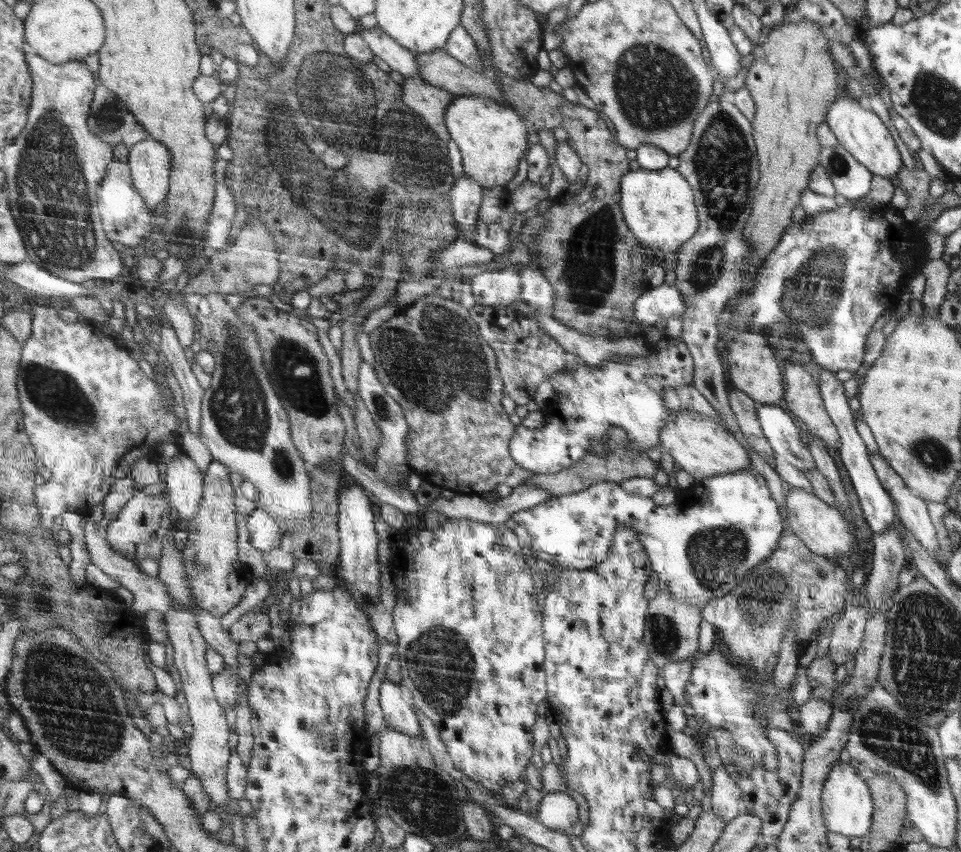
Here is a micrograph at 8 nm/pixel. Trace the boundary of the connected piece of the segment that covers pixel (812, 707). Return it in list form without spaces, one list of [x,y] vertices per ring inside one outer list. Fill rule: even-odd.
[[[812,698],[799,706],[798,730],[808,739],[816,738],[827,730],[833,709],[830,701]]]

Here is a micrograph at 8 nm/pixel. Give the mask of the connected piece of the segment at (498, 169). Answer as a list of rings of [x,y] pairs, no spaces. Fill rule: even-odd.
[[[456,96],[447,110],[446,123],[451,139],[462,153],[465,176],[476,180],[483,188],[508,184],[516,176],[522,156],[526,156],[530,151],[524,120],[518,112],[493,99],[482,96]]]

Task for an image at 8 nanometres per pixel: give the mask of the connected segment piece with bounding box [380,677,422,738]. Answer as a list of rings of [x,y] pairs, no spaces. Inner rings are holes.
[[[384,678],[380,684],[380,707],[384,713],[386,726],[392,730],[411,735],[412,737],[422,737],[418,716],[412,710],[413,704],[408,704],[404,700],[402,688],[399,684],[393,683]]]

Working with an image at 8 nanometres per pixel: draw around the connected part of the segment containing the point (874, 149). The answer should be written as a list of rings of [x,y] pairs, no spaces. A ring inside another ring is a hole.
[[[844,96],[844,98],[836,98],[836,101],[828,108],[824,121],[828,123],[839,145],[851,152],[868,170],[872,171],[874,176],[890,179],[898,175],[898,170],[902,168],[900,152],[896,148],[896,142],[890,130],[882,124],[882,120],[872,112],[872,109],[864,110],[858,106],[858,101]]]

